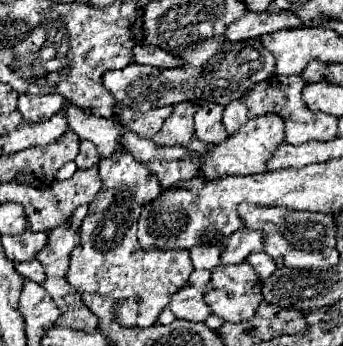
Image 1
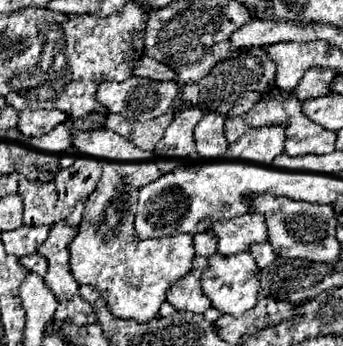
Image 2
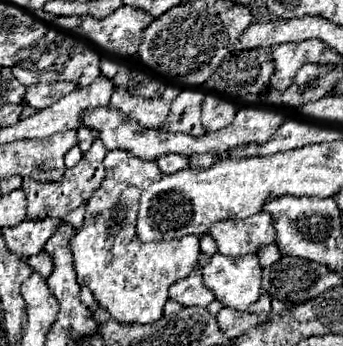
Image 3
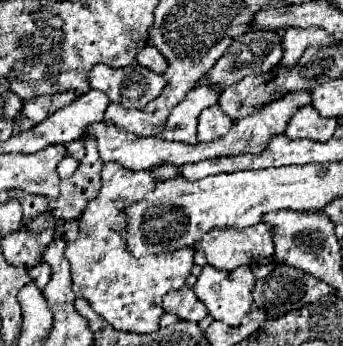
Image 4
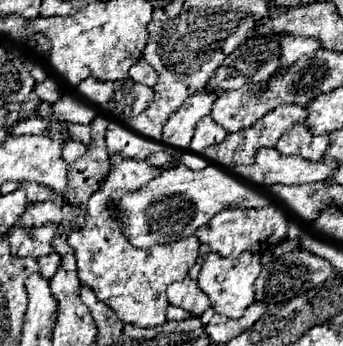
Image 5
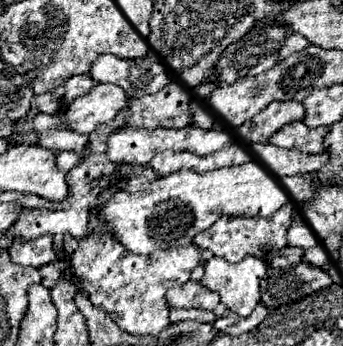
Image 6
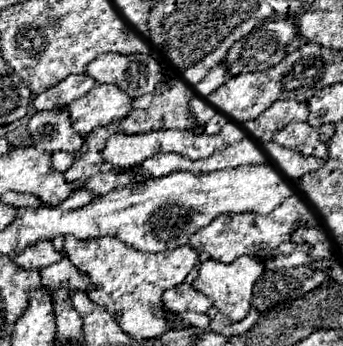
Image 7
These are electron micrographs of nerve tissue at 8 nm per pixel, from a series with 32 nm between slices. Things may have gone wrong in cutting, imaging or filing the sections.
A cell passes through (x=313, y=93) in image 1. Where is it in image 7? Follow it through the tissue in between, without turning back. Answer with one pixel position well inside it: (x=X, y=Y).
(x=326, y=107)

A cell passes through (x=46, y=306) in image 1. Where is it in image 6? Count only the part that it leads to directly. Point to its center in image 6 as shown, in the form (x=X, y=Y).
(x=36, y=345)

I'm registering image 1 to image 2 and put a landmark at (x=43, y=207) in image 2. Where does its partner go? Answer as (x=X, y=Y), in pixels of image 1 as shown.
(x=43, y=213)

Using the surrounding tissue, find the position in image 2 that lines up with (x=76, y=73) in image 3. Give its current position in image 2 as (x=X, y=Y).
(x=69, y=102)

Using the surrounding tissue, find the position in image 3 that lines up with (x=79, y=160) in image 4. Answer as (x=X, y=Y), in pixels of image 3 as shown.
(x=84, y=148)

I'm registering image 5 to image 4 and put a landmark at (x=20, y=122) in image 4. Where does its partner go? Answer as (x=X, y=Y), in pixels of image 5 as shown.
(x=31, y=103)

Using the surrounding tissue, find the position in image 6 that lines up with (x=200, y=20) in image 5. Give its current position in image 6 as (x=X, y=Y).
(x=200, y=11)

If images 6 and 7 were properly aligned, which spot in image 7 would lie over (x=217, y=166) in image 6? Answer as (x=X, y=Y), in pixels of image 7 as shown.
(x=212, y=168)

